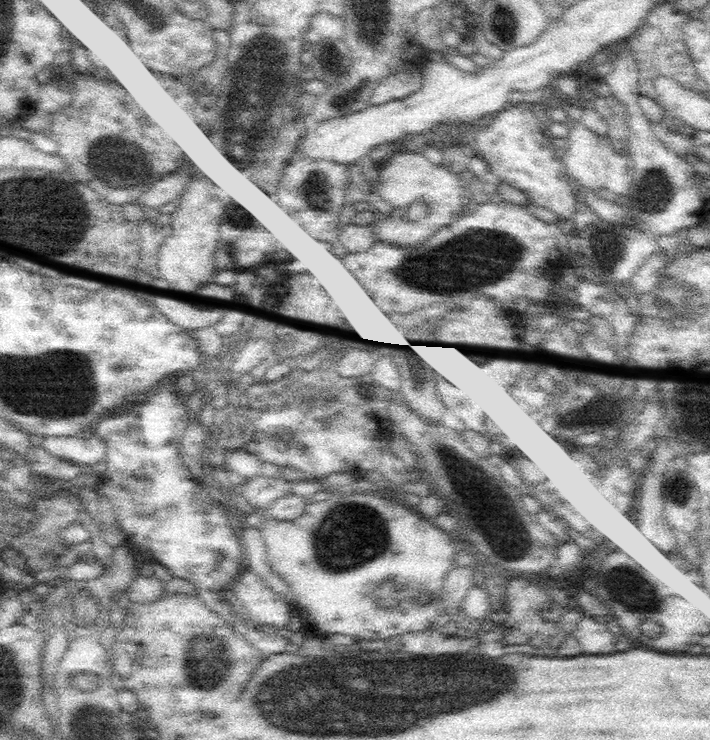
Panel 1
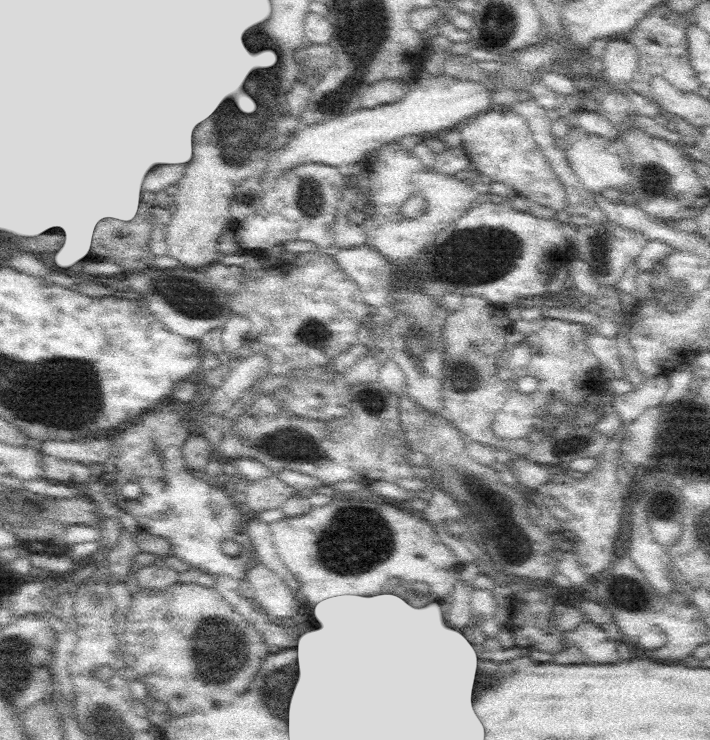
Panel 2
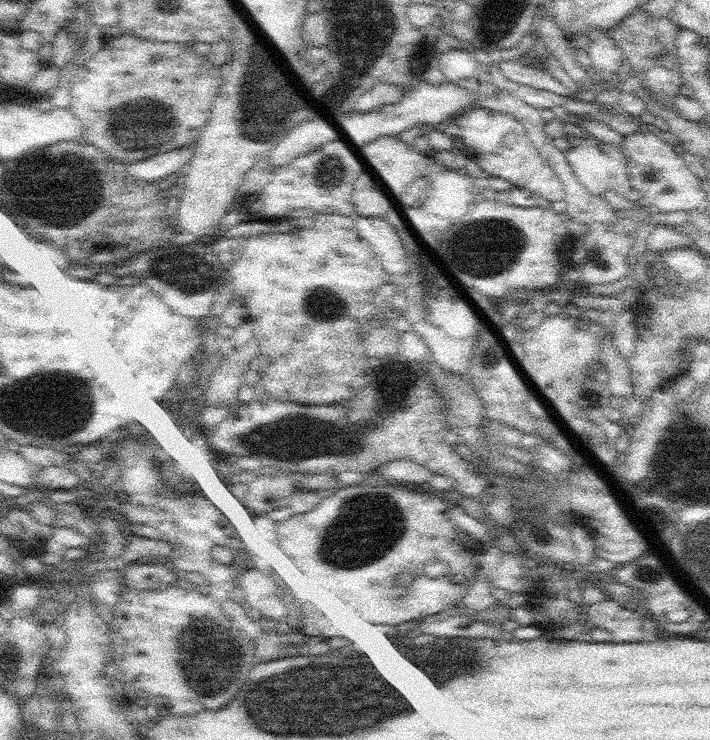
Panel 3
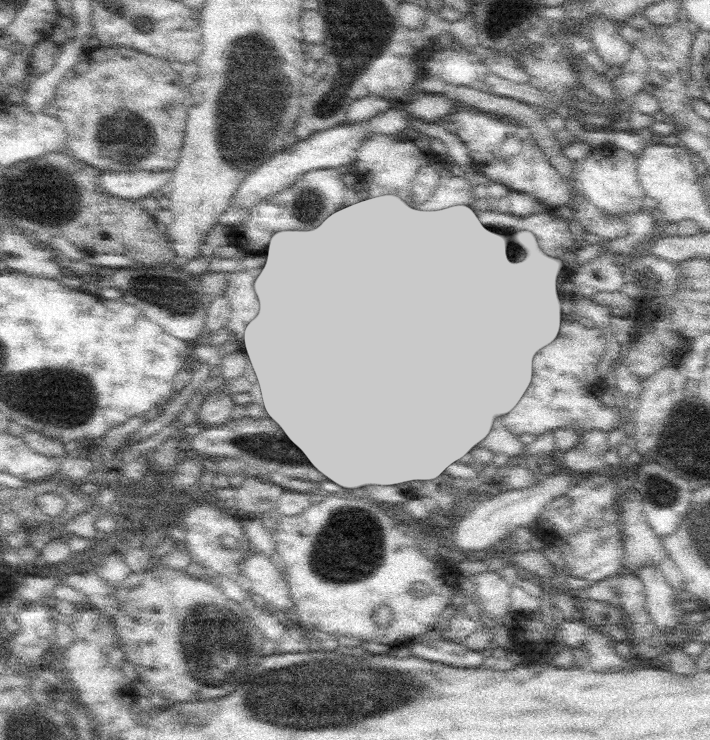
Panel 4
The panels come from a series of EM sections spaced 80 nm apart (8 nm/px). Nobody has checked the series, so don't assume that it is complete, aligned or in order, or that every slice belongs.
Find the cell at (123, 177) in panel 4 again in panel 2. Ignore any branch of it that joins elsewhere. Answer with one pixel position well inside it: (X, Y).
(169, 174)

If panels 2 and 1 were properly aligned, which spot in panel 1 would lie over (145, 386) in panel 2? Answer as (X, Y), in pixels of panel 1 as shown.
(140, 379)

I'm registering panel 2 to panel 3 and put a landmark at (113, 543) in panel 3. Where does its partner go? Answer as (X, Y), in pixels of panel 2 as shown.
(122, 536)

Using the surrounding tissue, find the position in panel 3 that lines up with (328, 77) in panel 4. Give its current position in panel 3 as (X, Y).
(327, 78)

